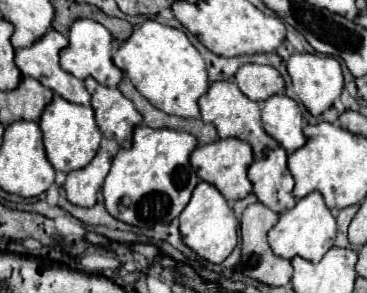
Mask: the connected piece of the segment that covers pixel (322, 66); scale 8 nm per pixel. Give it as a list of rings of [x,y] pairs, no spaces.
[[[292,54],[286,66],[298,98],[312,116],[320,116],[336,98],[340,98],[344,78],[336,58],[320,54]]]

